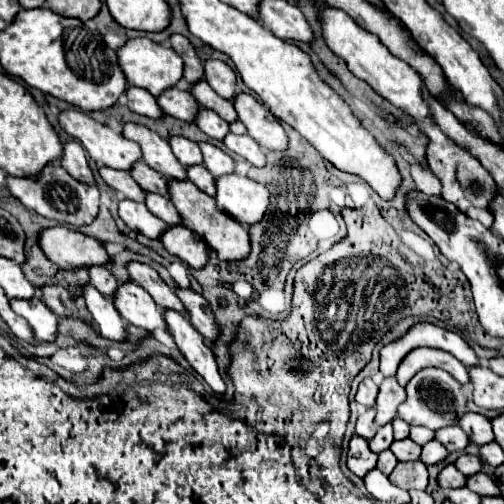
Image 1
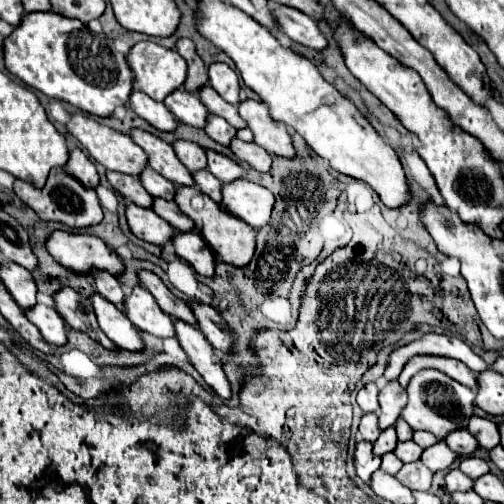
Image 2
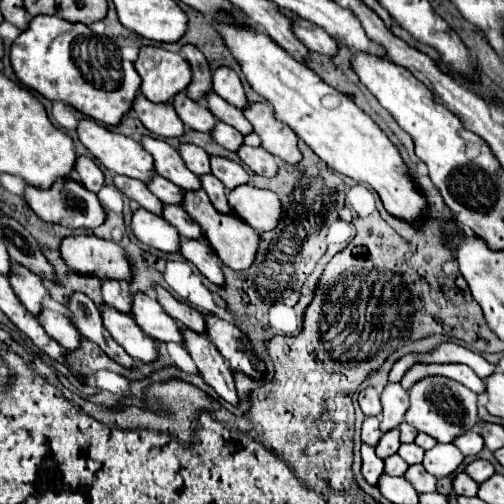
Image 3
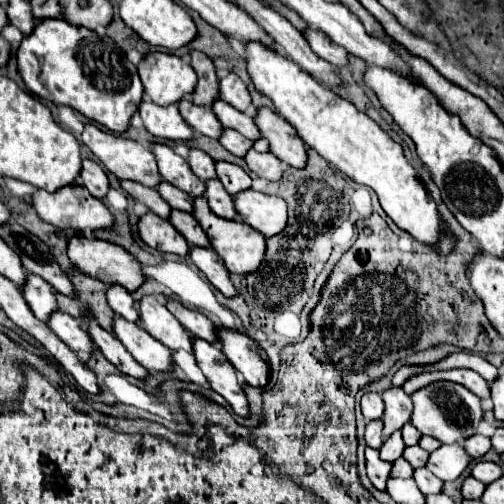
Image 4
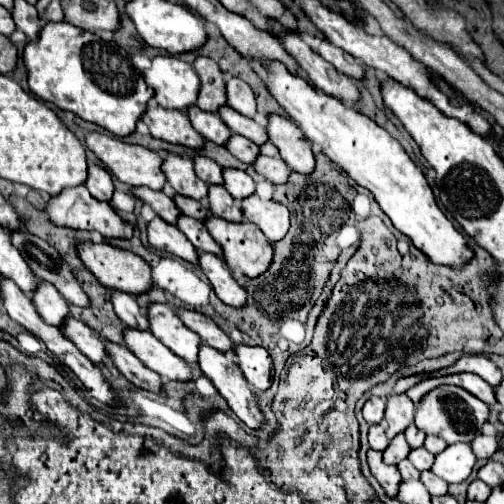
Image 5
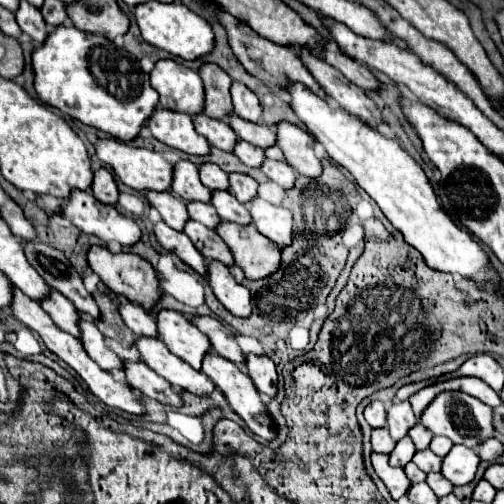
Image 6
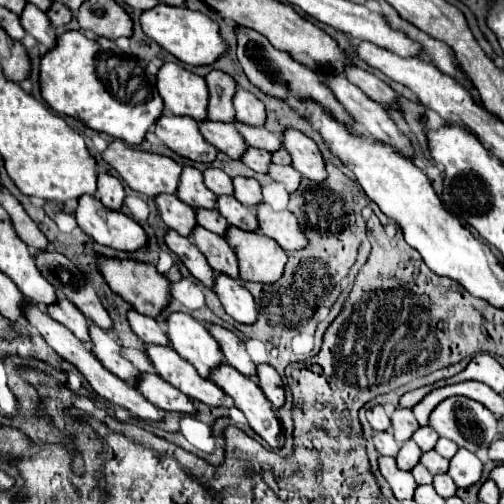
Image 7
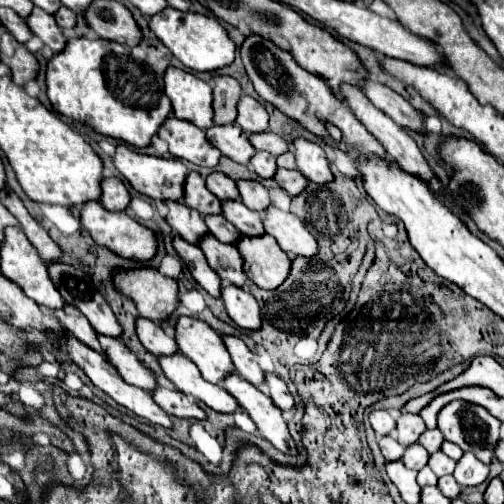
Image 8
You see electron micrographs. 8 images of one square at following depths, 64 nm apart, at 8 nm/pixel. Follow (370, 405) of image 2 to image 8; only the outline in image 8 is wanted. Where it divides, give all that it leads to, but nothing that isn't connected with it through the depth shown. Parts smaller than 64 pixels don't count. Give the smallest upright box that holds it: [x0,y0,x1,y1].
[370,410,396,436]

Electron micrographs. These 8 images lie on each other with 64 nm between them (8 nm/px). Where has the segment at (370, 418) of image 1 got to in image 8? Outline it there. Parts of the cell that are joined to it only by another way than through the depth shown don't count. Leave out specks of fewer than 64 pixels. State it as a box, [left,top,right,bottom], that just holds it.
[380,436,404,462]

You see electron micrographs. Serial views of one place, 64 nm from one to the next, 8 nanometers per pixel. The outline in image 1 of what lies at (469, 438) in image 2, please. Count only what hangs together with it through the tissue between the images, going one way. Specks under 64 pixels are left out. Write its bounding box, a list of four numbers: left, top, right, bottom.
[436,424,470,452]

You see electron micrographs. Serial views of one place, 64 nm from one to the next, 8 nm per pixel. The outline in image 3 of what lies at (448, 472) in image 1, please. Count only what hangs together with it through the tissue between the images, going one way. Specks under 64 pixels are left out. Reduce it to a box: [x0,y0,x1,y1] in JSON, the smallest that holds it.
[454,472,478,496]

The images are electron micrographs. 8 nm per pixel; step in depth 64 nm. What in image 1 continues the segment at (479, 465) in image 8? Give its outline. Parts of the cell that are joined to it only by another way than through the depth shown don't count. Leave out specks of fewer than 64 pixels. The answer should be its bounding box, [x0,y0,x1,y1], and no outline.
[420,440,450,466]

